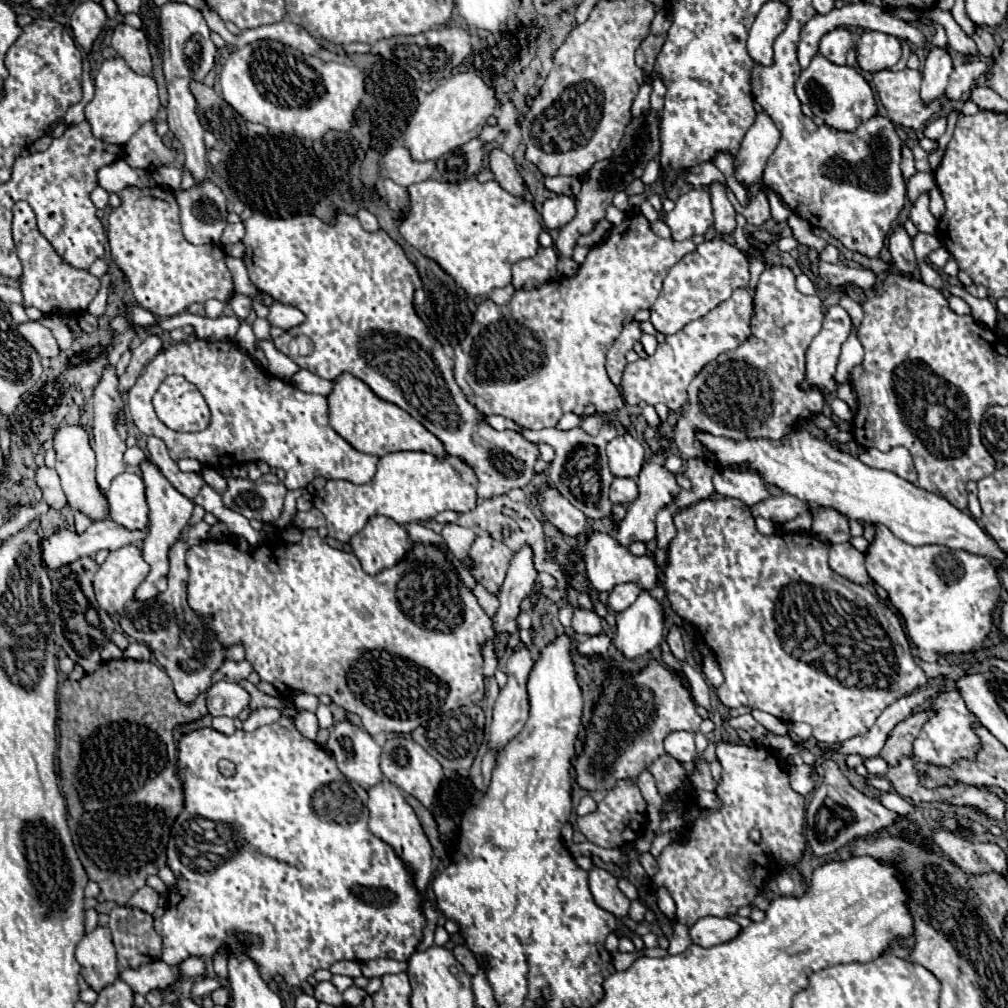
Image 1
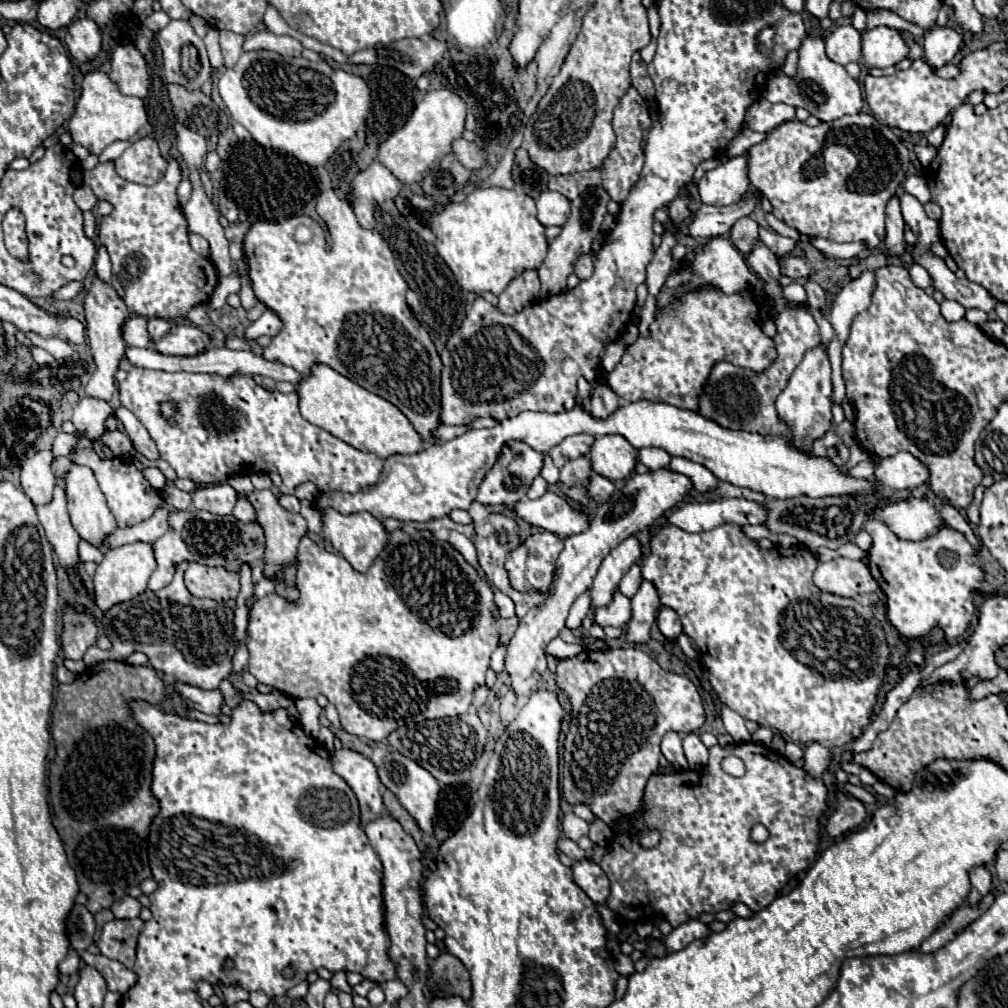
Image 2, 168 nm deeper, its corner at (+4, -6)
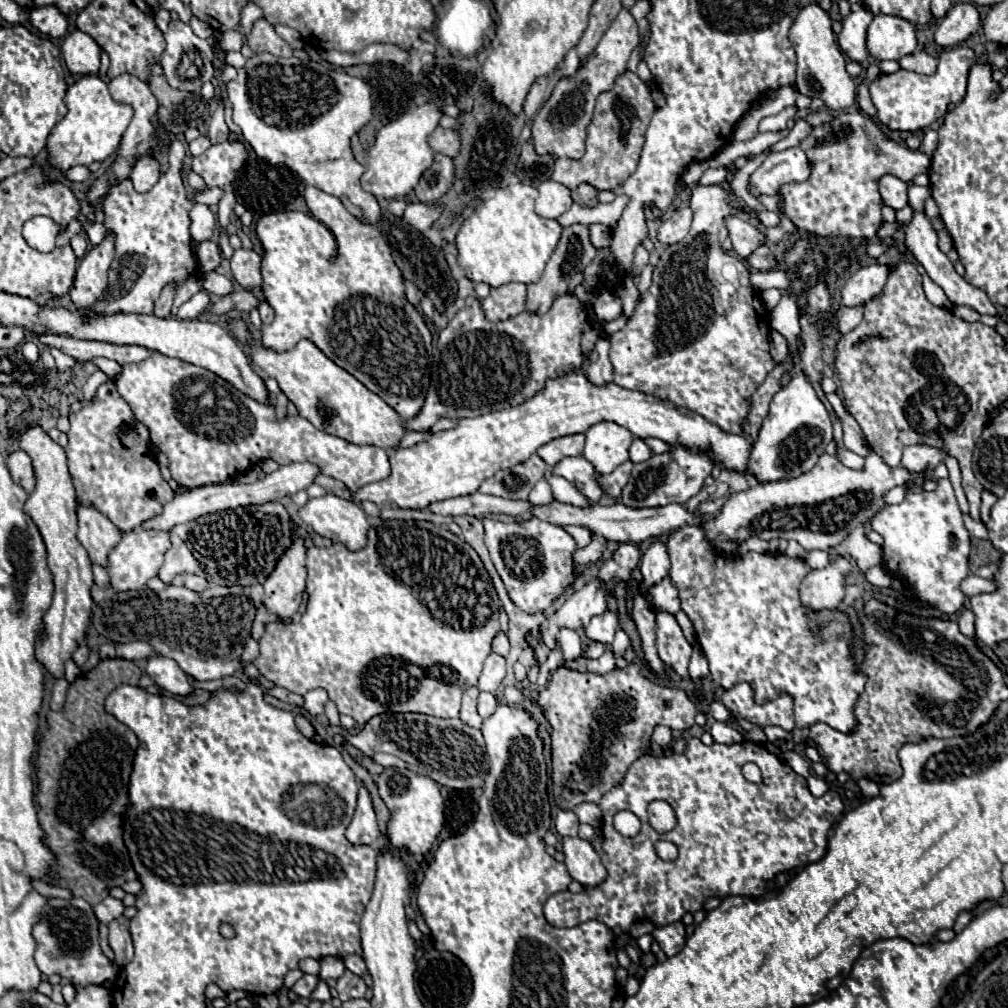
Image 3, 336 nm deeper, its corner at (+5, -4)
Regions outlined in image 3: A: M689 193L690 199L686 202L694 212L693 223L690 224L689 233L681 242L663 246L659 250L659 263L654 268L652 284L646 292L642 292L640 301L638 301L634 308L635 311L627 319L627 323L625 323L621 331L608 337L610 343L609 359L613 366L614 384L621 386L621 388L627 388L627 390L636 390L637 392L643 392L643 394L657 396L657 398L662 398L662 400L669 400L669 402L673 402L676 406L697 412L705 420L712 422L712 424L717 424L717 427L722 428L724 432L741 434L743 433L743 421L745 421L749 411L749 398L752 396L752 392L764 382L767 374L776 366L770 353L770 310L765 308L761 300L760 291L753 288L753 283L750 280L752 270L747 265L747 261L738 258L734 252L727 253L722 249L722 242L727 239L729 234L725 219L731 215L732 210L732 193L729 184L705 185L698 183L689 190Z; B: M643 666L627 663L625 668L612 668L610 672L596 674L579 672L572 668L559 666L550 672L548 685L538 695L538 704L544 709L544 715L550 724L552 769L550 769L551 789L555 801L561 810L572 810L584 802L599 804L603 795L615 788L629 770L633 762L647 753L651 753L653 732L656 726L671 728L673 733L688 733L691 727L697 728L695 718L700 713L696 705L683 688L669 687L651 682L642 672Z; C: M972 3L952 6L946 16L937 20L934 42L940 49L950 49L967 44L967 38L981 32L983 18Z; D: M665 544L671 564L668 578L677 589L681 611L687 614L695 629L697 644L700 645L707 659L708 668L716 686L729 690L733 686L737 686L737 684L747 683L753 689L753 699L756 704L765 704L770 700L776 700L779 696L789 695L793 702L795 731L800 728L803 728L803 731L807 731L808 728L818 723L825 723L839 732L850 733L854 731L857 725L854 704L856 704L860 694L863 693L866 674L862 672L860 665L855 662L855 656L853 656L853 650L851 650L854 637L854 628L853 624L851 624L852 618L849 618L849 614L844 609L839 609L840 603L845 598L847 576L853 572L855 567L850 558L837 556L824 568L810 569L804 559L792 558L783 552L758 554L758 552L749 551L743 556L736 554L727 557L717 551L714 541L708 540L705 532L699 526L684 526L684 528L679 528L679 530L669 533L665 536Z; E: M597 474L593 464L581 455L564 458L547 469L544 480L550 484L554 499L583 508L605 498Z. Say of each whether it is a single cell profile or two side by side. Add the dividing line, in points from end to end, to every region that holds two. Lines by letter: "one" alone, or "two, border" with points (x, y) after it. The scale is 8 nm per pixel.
A: one
B: one
C: one
D: two, border (810, 569), (798, 587), (801, 601), (814, 610), (838, 607)
E: two, border (551, 468), (555, 474), (564, 477), (590, 502)

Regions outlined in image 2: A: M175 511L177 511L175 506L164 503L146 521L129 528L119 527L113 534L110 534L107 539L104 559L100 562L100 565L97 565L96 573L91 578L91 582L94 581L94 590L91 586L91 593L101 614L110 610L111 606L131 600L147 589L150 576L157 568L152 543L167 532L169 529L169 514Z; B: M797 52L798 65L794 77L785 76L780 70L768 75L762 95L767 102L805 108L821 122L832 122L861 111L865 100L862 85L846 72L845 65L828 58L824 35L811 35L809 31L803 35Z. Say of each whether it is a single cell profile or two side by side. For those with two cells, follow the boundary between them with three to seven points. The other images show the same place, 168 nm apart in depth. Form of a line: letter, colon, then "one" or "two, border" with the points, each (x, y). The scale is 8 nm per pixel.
A: two, border (151, 543), (138, 540), (107, 549)
B: one

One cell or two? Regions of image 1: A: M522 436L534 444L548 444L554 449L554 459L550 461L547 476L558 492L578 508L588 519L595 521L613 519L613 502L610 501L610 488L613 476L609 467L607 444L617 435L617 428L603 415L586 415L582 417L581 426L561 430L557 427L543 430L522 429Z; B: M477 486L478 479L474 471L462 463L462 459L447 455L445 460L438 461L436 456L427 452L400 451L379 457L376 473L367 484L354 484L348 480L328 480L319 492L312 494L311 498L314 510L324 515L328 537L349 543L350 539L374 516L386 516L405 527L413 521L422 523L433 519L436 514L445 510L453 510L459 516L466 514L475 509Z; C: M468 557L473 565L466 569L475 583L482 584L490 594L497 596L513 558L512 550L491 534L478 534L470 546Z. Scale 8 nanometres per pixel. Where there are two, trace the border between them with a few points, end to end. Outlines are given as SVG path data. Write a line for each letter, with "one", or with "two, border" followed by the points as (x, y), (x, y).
A: two, border (607, 421), (595, 435), (590, 435), (580, 427)
B: one
C: one

